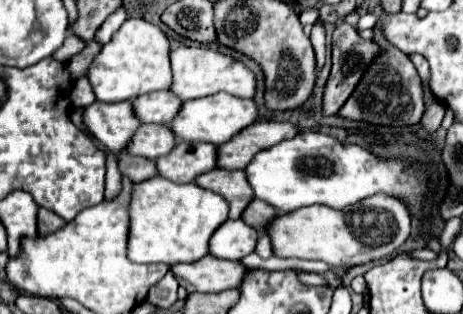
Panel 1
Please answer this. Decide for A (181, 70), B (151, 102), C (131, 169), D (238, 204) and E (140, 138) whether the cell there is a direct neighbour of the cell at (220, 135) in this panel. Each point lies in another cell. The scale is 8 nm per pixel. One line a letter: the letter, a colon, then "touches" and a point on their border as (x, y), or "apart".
A: touches (217, 93)
B: touches (176, 114)
C: apart
D: apart
E: touches (173, 133)

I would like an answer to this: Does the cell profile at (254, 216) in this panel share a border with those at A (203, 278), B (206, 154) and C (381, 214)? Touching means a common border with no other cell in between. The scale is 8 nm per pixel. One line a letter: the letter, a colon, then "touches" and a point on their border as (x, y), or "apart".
A: apart
B: apart
C: touches (272, 222)

